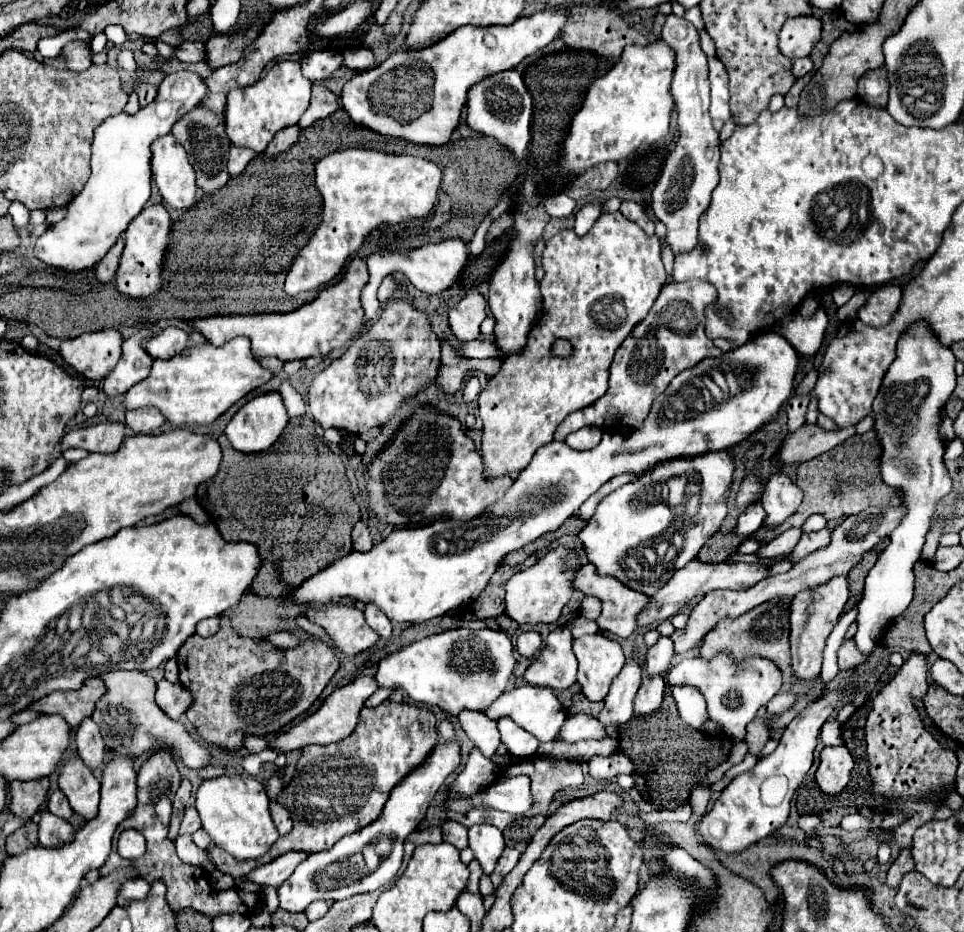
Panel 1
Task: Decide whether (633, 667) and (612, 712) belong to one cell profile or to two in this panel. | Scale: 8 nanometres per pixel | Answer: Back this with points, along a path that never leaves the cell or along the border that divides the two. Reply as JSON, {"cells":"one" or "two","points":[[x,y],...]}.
{"cells":"one","points":[[622,708]]}

